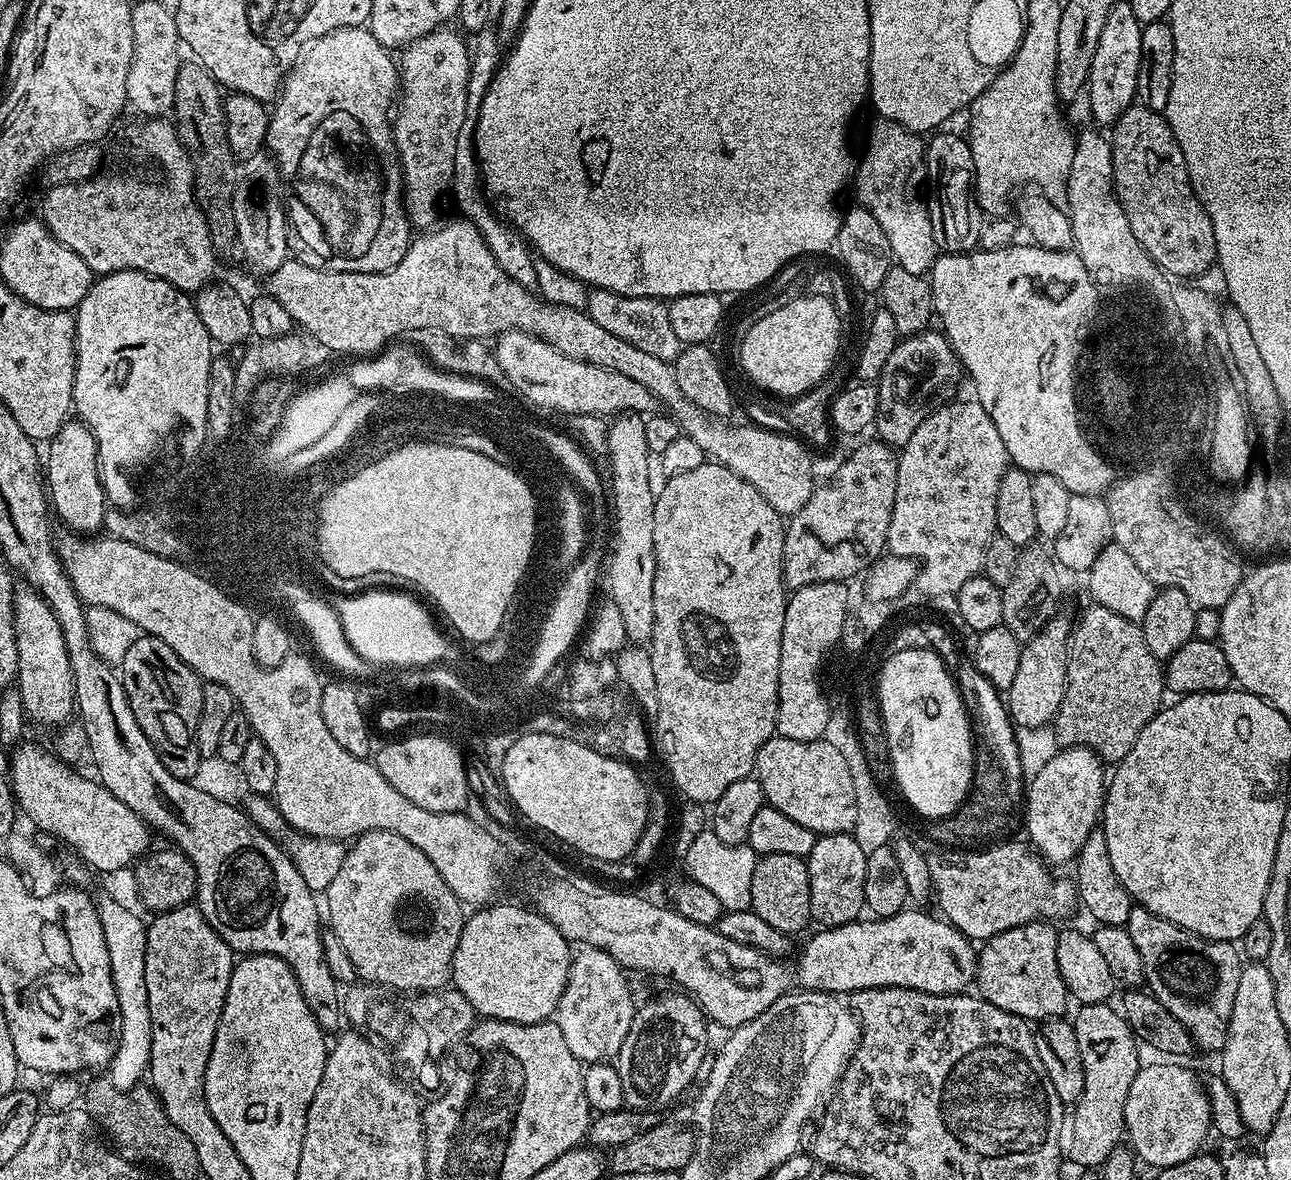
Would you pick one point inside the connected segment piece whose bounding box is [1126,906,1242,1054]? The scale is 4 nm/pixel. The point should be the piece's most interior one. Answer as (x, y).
(1195, 978)

